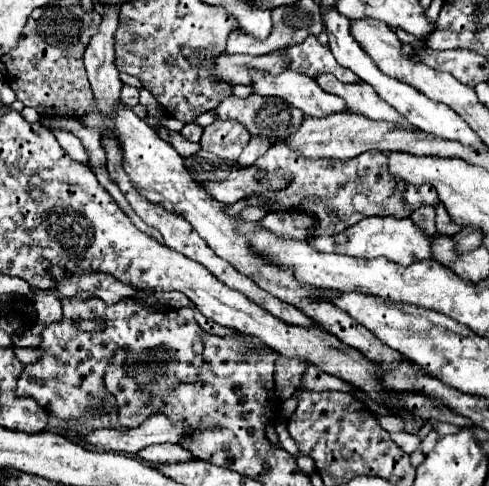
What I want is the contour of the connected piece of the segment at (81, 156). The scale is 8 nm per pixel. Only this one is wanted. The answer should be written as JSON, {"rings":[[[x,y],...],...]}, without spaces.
{"rings":[[[52,130],[52,132],[54,132],[54,136],[56,136],[56,140],[60,142],[60,146],[70,154],[70,158],[88,164],[88,156],[86,156],[86,152],[84,152],[80,140],[78,140],[74,134],[64,132],[64,130]]]}

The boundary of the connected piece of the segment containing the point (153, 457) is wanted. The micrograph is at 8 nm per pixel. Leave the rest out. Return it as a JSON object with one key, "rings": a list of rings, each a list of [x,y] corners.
{"rings":[[[158,444],[148,446],[138,452],[142,460],[148,460],[152,464],[172,464],[172,462],[192,462],[194,454],[190,454],[180,444]]]}

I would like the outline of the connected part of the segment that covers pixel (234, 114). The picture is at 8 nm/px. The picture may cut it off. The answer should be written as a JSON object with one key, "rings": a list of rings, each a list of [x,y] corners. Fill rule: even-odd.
{"rings":[[[250,94],[248,98],[236,98],[236,96],[228,96],[220,106],[214,108],[214,114],[218,120],[238,120],[242,122],[250,136],[266,136],[266,138],[286,138],[288,134],[292,134],[294,130],[298,130],[300,122],[302,122],[302,112],[294,106],[290,106],[288,102],[284,102],[282,98],[274,98],[274,96],[258,96],[258,94]]]}

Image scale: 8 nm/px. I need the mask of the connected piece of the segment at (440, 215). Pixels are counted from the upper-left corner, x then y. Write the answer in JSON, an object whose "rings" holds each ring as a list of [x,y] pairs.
{"rings":[[[442,204],[436,206],[436,232],[442,236],[452,236],[460,230],[458,224],[454,224],[446,212],[446,208]]]}

